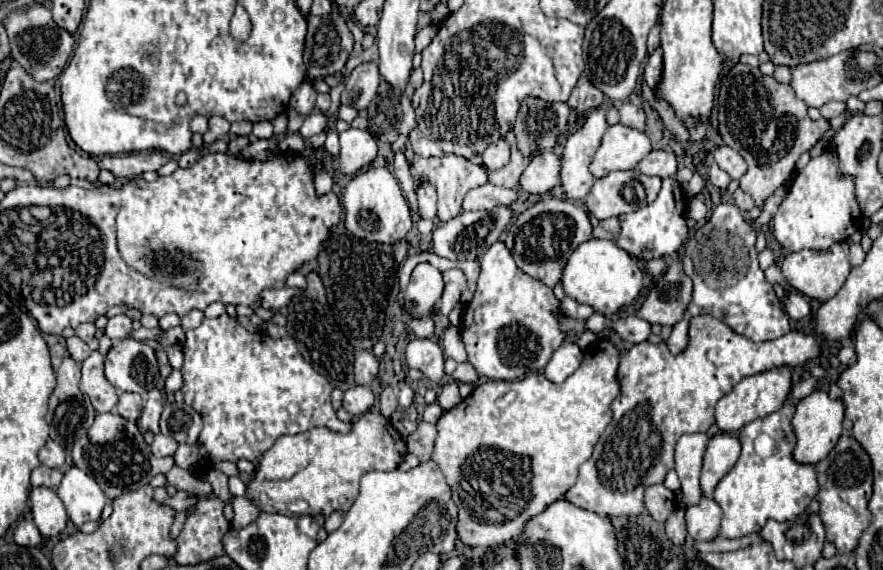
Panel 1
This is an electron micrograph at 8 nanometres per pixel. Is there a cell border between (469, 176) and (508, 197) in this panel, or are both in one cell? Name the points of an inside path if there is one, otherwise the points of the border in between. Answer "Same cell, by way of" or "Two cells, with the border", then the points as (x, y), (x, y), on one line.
Two cells, with the border (463, 211), (466, 194), (470, 190), (479, 188), (489, 182)

